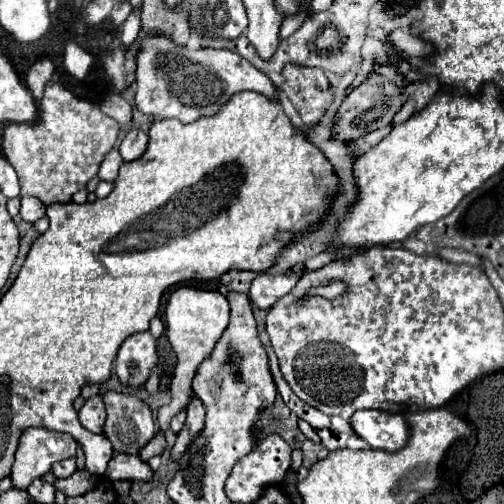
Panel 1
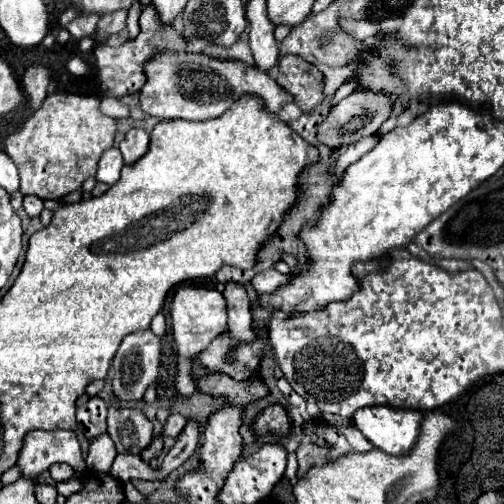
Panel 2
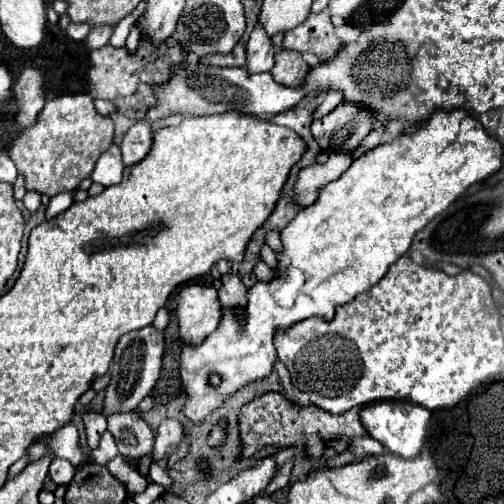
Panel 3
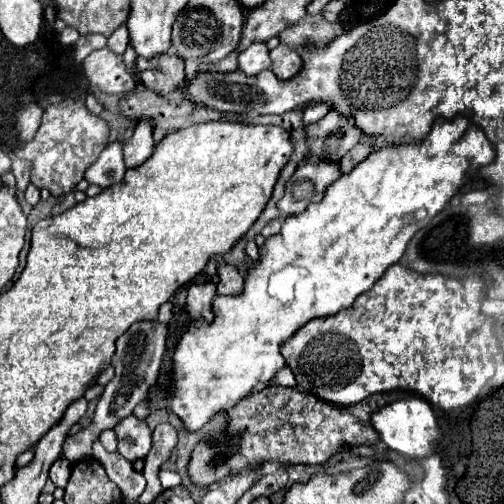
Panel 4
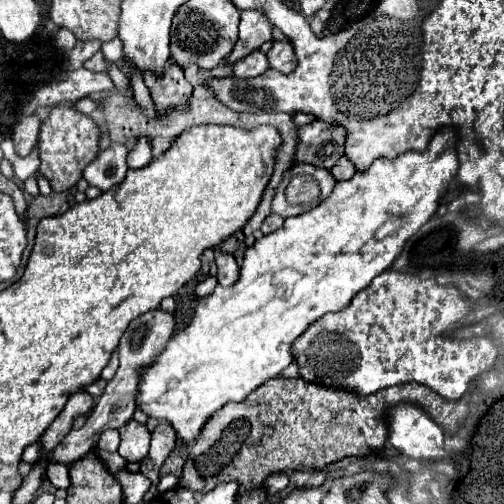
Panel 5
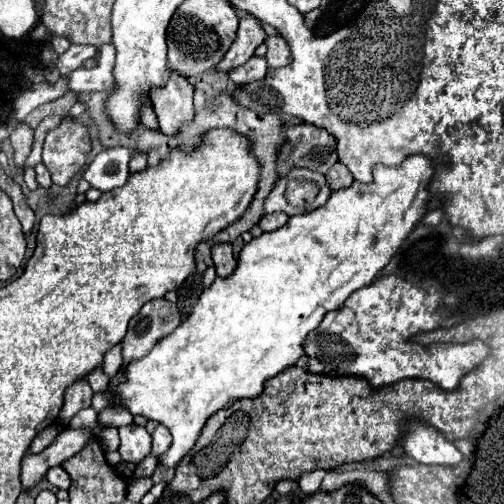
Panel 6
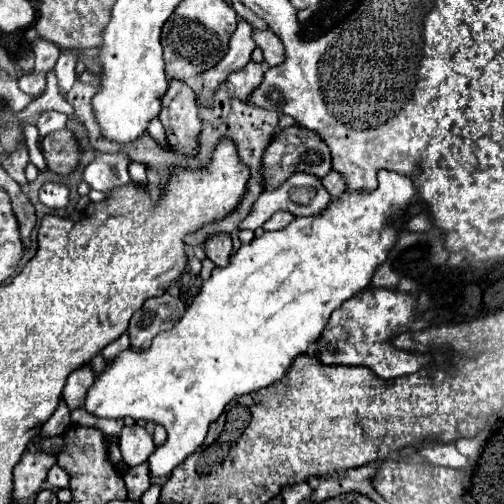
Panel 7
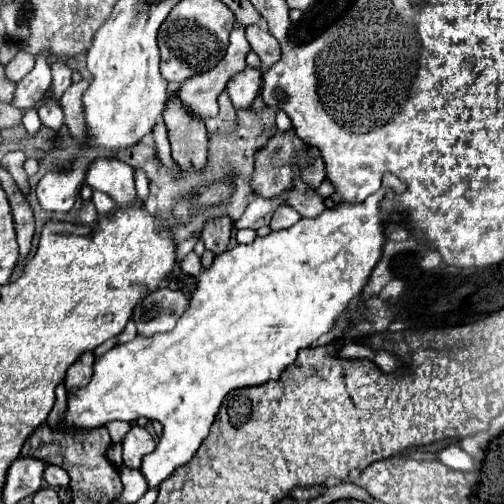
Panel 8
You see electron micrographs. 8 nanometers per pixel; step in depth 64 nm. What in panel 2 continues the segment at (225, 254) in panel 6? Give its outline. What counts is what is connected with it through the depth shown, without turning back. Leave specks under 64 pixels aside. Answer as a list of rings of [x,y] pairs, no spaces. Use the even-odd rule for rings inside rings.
[[[226,282],[224,298],[228,302],[228,332],[234,340],[252,342],[252,314],[250,314],[250,300],[246,288],[236,282]]]

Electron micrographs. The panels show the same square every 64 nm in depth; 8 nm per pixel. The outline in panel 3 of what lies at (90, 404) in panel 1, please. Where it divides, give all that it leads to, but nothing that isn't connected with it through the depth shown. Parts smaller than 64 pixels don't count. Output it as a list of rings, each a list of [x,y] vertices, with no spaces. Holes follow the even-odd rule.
[[[86,412],[83,414],[87,444],[95,449],[99,444],[99,437],[107,430],[107,420],[100,412]]]

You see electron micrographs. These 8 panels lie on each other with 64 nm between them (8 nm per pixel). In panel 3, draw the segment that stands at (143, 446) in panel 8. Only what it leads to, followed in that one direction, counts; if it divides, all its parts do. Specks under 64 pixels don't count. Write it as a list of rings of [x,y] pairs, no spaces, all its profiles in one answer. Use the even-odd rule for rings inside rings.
[[[136,412],[108,416],[108,430],[112,432],[122,456],[138,460],[154,448],[154,434]]]

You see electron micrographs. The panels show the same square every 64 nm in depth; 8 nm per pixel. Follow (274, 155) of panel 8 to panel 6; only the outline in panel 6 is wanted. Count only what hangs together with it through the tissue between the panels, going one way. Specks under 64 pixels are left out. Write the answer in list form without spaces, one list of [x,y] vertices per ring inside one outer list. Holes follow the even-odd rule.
[[[298,124],[284,126],[284,132],[286,142],[280,146],[276,162],[278,178],[284,178],[292,168],[308,168],[328,174],[328,170],[338,162],[336,142],[326,130]]]

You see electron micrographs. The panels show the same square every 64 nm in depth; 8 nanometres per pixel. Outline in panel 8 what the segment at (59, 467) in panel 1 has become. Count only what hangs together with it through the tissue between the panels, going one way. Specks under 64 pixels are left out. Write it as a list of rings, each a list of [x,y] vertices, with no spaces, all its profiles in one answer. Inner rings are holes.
[[[48,466],[48,468],[44,470],[44,480],[46,480],[50,486],[54,486],[54,488],[58,488],[58,486],[64,486],[64,488],[66,488],[68,482],[70,482],[66,470],[62,470],[62,468],[58,468],[58,466]]]

